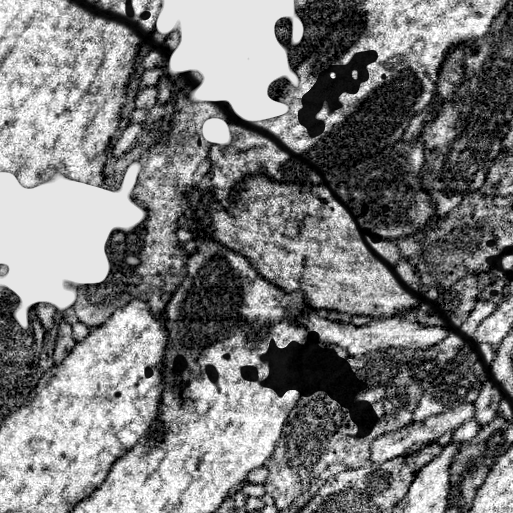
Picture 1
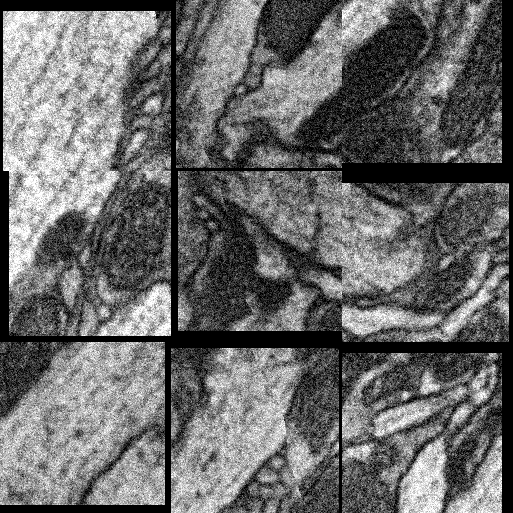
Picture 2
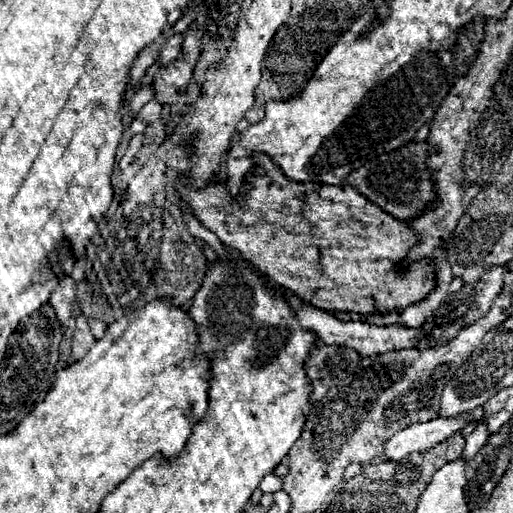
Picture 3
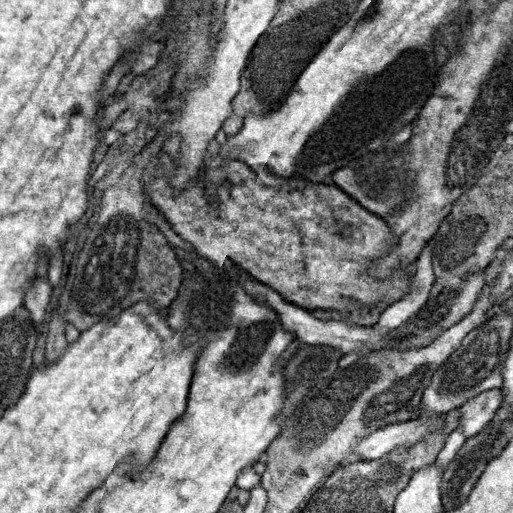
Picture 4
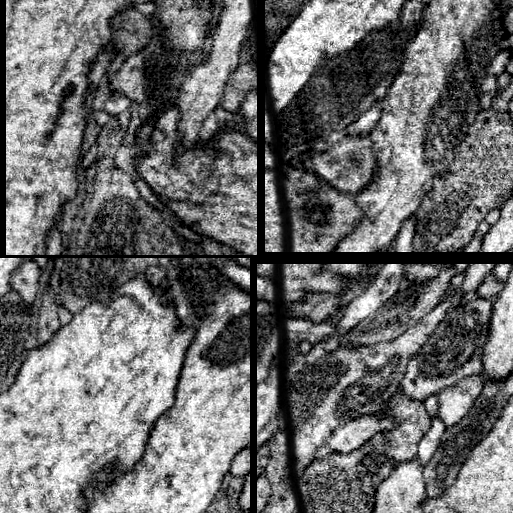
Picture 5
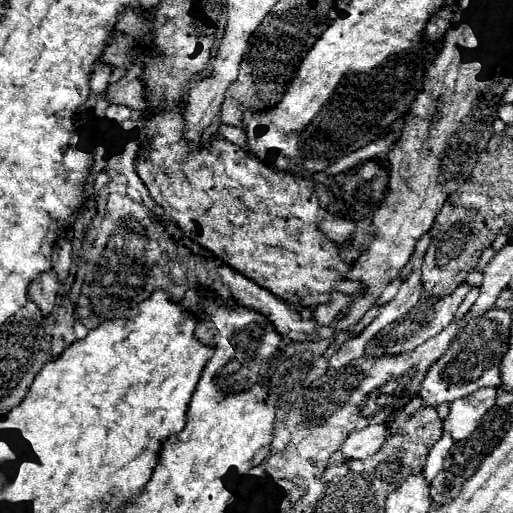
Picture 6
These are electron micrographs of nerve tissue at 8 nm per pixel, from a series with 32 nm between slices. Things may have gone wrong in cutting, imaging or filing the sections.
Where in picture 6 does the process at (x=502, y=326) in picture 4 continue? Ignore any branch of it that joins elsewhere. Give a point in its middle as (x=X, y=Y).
(x=473, y=362)

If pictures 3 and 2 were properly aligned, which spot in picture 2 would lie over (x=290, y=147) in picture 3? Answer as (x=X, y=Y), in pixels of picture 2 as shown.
(x=286, y=113)

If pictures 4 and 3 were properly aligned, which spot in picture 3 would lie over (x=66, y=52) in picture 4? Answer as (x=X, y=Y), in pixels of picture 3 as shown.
(x=86, y=45)

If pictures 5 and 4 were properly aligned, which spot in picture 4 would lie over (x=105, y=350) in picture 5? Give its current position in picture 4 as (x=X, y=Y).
(x=111, y=368)

